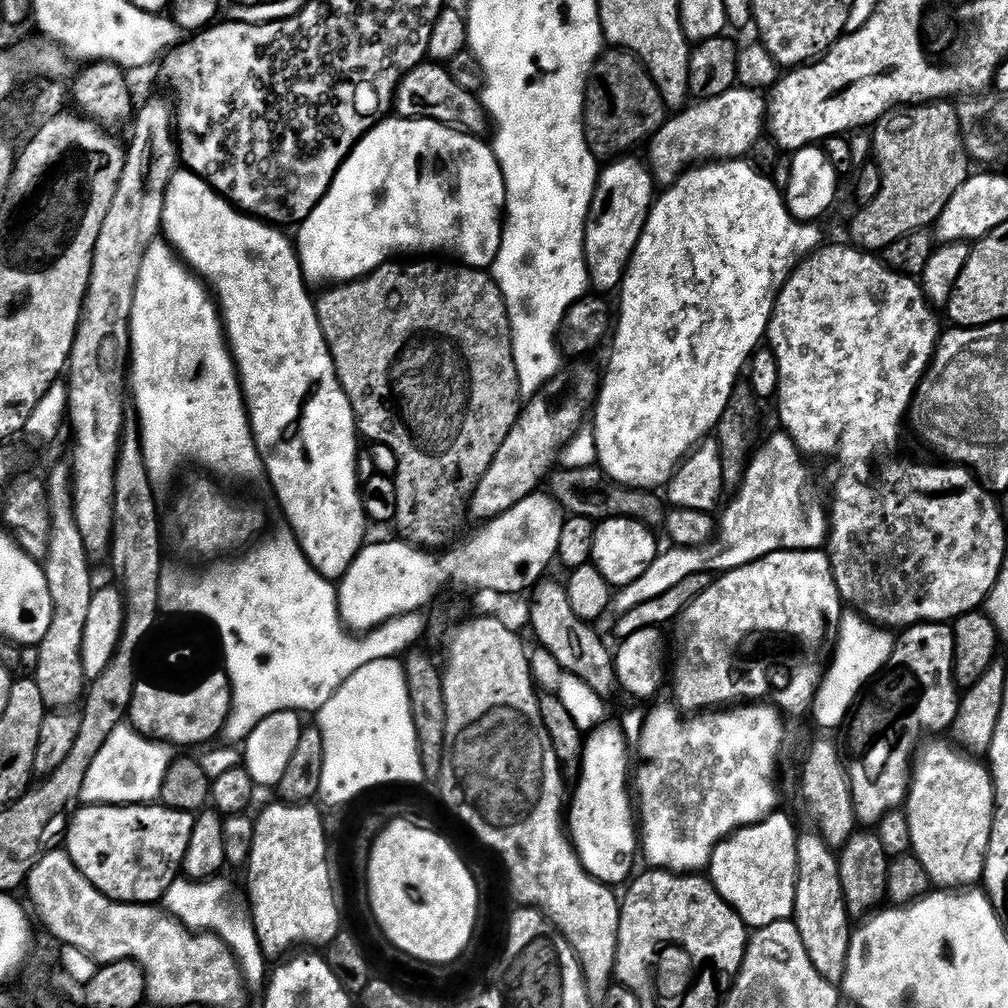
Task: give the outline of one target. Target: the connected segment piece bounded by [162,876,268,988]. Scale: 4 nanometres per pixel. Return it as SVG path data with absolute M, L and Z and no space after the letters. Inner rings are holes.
M180 876L169 886L162 899L162 904L184 924L205 928L216 933L238 958L249 985L254 988L263 987L268 976L268 969L266 970L268 960L257 940L256 928L252 924L251 917L245 909L243 911L240 908L234 908L227 898L218 899L212 898L212 896L214 896L214 892L210 890L208 882Z

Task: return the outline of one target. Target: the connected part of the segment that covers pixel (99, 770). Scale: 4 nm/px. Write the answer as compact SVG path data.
M121 724L95 755L83 783L83 803L153 803L163 795L166 774L171 764L167 745L135 732L131 725Z

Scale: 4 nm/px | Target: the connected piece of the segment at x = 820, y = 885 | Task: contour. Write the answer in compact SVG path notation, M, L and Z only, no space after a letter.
M816 832L799 835L796 849L799 856L799 877L796 880L793 921L819 977L824 982L826 980L838 986L844 981L852 933L840 882L838 858L835 851Z

